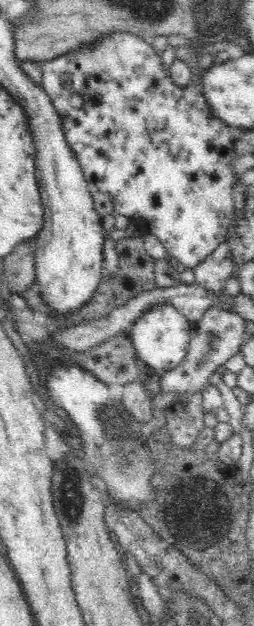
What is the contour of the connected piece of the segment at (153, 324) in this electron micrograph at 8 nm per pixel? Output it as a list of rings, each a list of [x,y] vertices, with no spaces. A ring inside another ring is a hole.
[[[167,303],[153,305],[151,309],[135,321],[130,332],[137,356],[147,364],[148,369],[157,370],[159,374],[175,369],[186,357],[193,327],[173,305]]]

